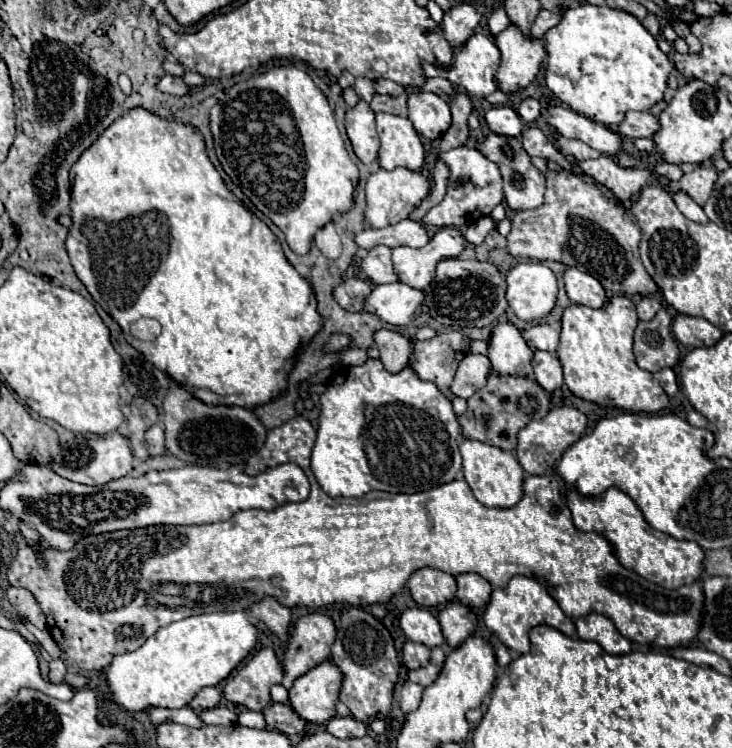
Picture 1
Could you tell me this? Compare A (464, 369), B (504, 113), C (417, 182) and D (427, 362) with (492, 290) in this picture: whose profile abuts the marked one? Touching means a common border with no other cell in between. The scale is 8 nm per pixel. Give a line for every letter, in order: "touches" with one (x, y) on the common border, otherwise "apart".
A: apart
B: apart
C: apart
D: touches (453, 329)

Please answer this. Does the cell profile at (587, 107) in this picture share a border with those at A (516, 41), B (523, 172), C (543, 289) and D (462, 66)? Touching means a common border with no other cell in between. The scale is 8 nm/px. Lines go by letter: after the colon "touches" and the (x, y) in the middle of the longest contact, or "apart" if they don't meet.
A: touches (544, 40)
B: apart
C: apart
D: apart

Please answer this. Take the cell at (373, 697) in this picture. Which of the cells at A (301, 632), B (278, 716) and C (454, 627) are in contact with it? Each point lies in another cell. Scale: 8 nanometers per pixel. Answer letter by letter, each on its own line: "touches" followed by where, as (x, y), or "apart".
A: touches (333, 641)
B: apart
C: apart

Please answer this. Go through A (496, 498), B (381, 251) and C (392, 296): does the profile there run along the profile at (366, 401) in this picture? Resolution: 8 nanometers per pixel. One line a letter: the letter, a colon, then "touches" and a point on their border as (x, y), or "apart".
A: touches (461, 457)
B: apart
C: apart

